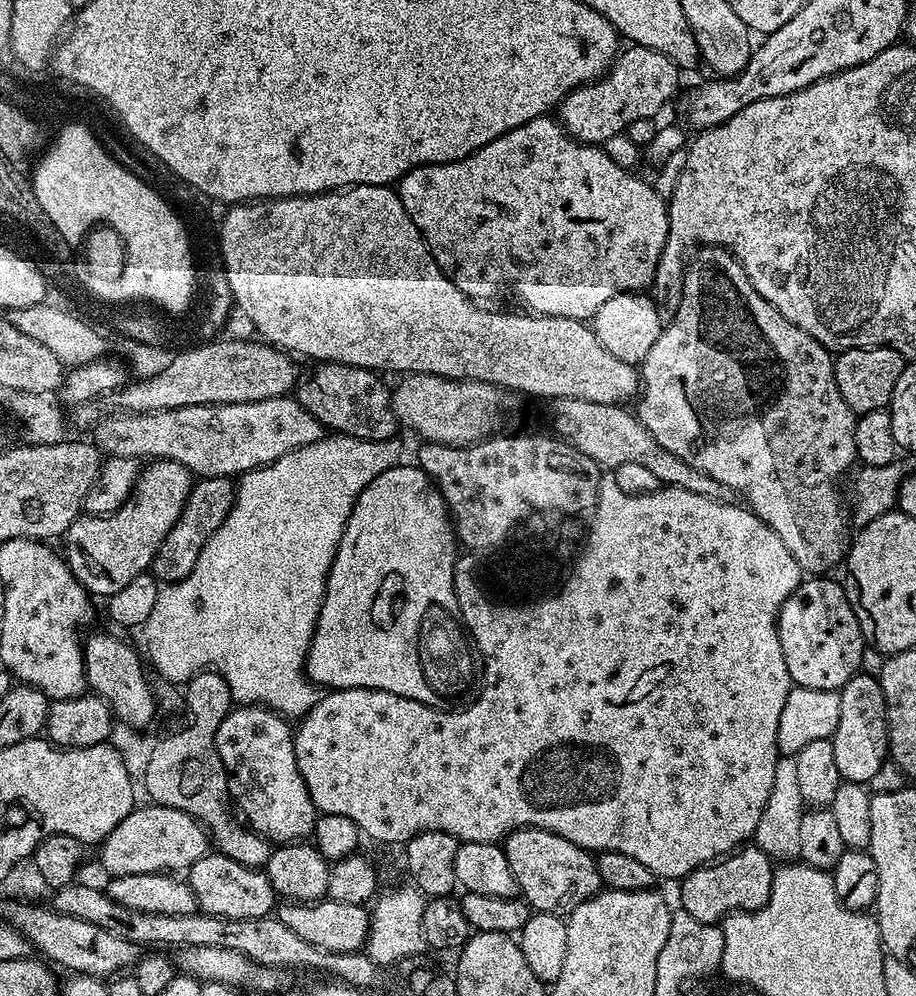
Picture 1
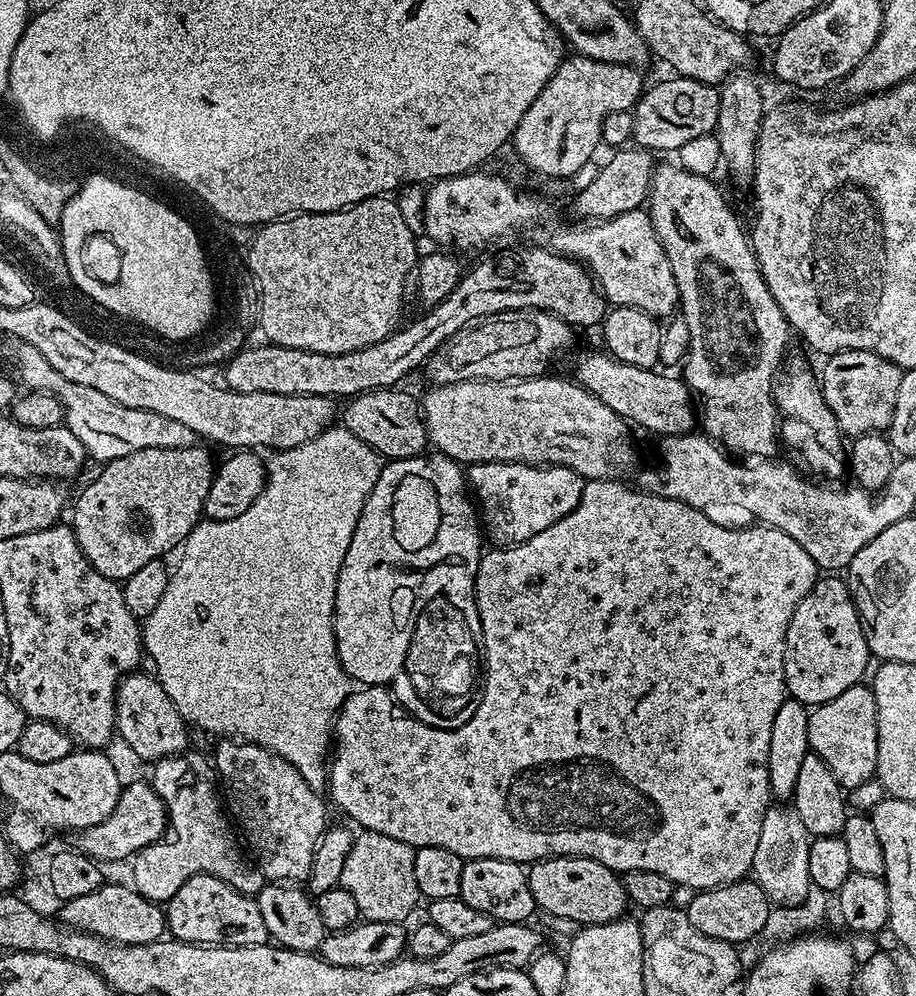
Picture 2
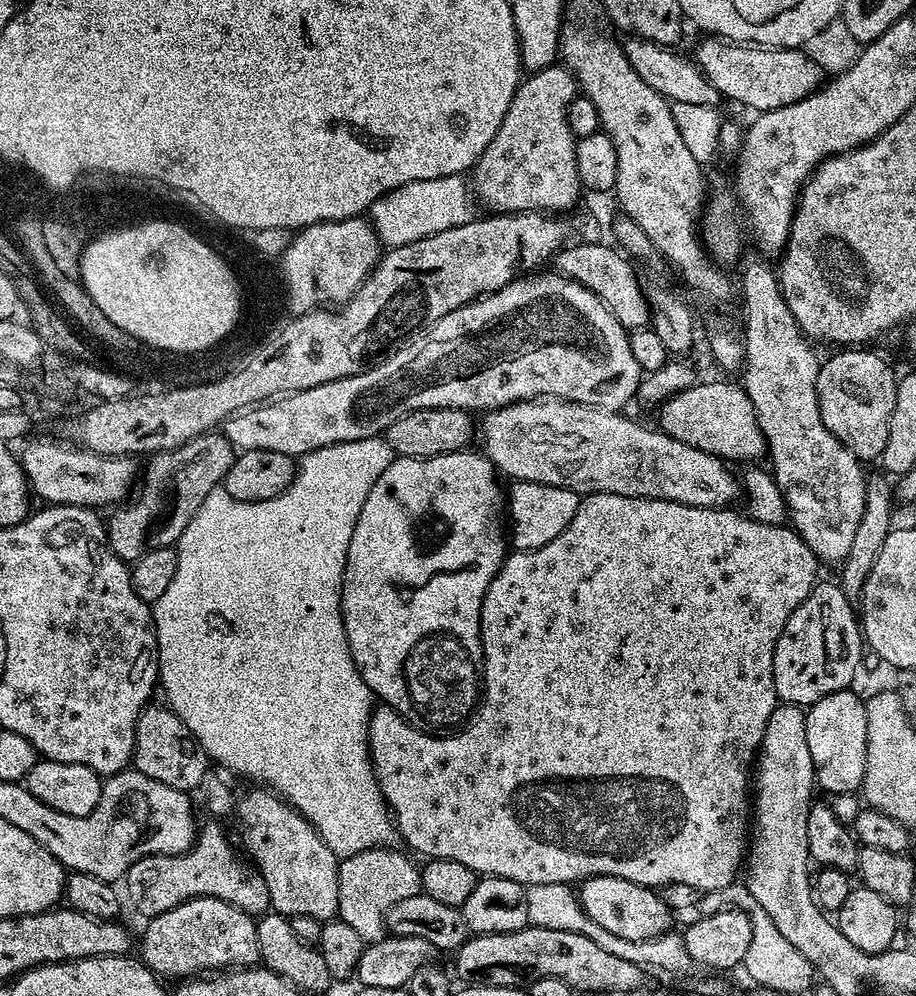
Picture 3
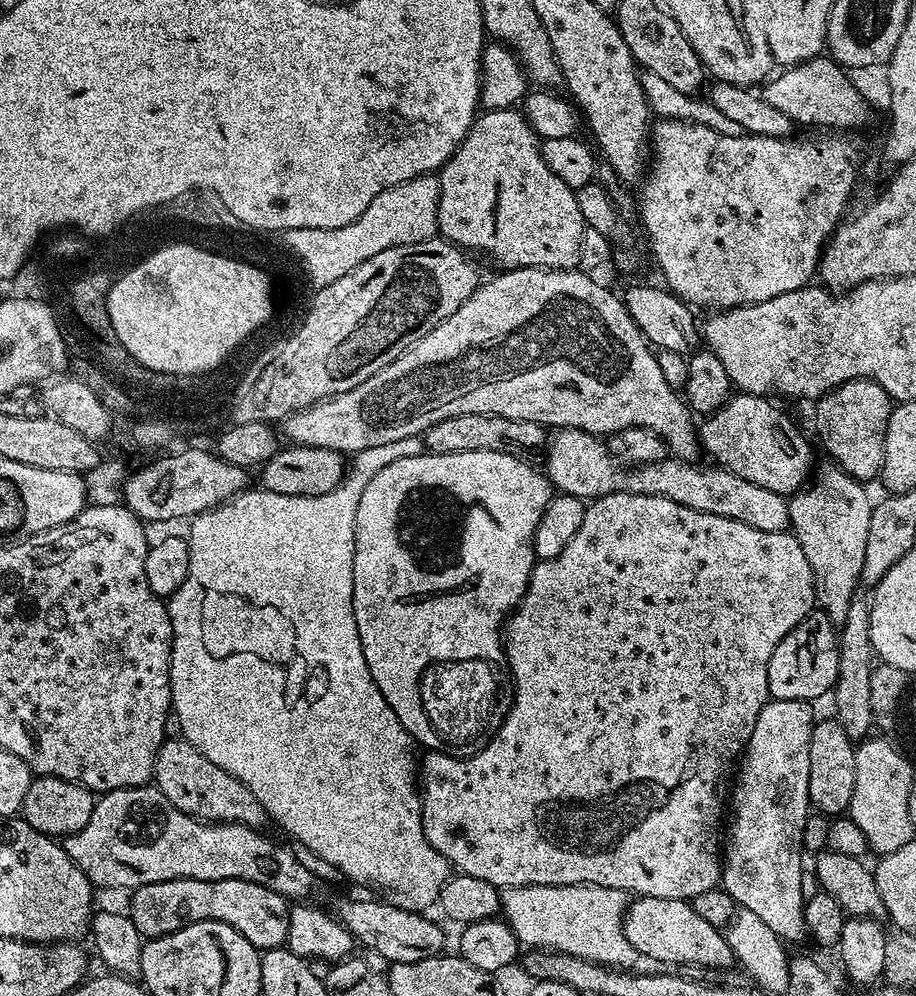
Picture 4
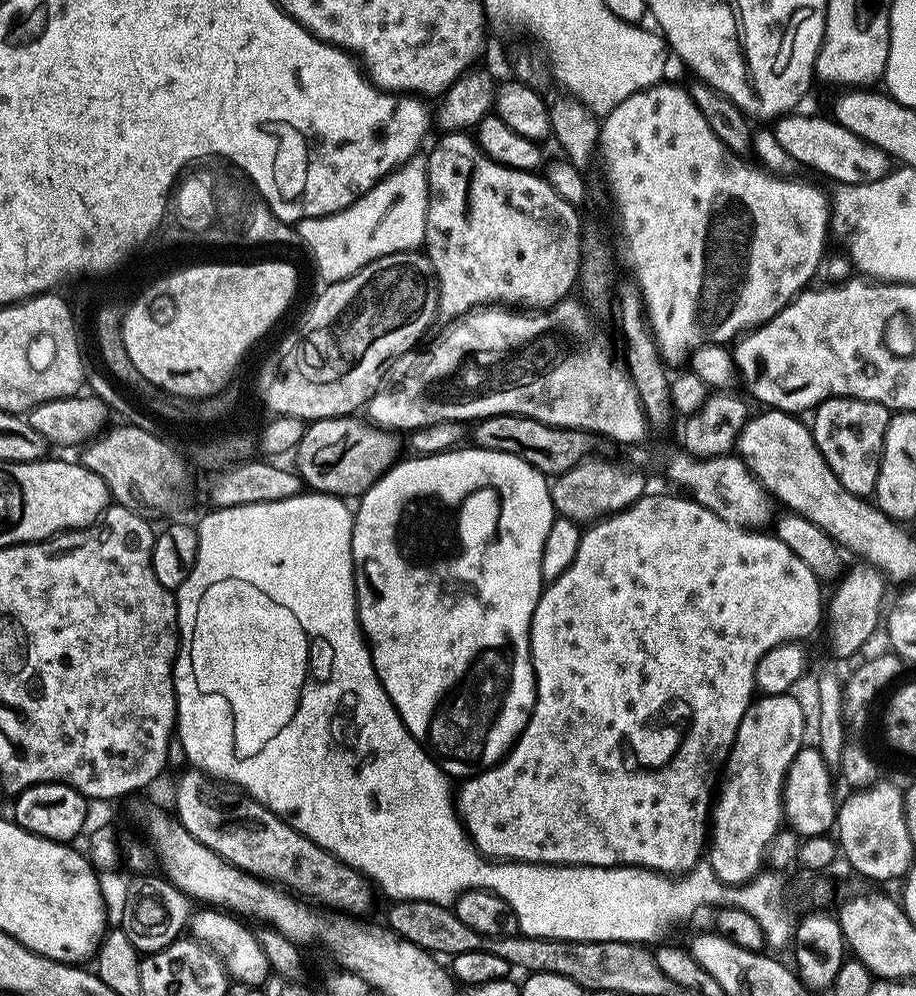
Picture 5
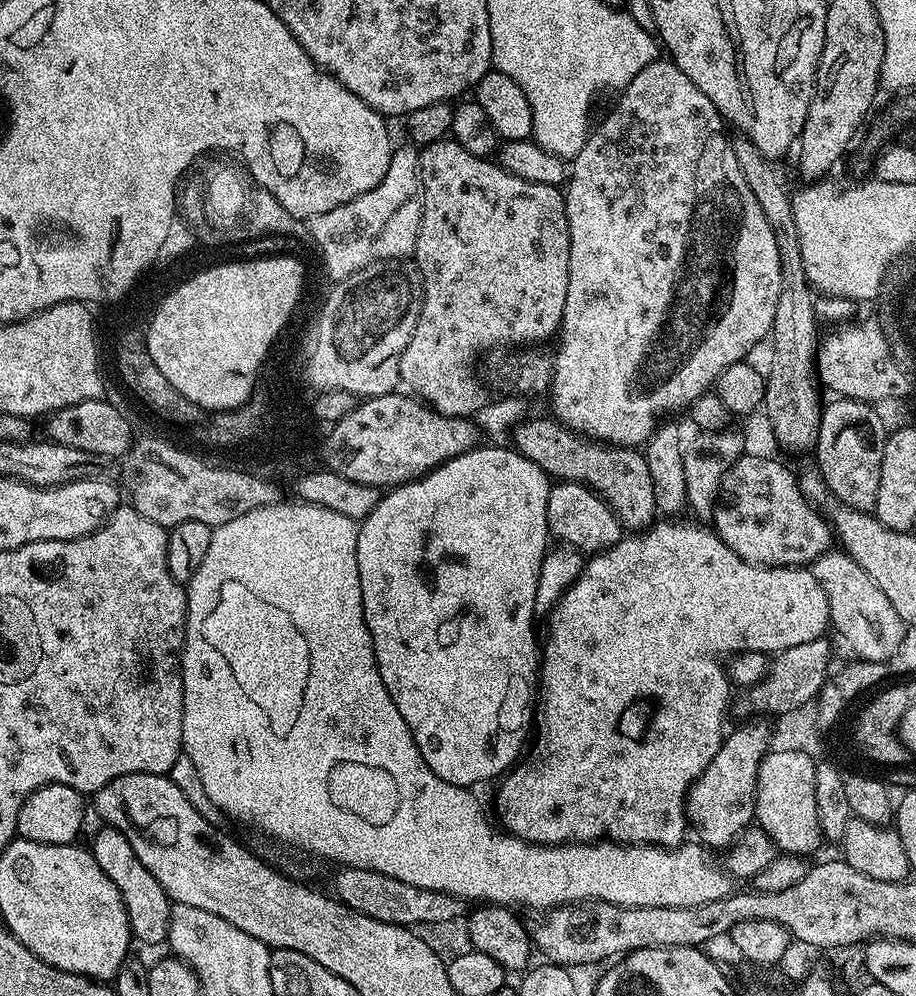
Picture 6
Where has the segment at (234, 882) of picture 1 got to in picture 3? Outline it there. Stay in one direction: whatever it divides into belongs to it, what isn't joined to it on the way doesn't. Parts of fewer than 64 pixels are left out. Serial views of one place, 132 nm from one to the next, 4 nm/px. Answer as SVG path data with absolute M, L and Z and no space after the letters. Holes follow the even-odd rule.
M213 896L187 900L145 924L140 958L162 978L178 980L233 967L253 967L260 960L256 920L232 903Z

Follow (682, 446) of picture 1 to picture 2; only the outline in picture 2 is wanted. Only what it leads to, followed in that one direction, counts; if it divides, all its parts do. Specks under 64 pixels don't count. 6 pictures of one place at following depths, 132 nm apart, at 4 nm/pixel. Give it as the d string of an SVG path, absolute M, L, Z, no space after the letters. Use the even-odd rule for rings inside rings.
M672 162L672 164L657 163L652 174L652 185L648 191L646 201L646 211L650 222L654 226L654 234L658 234L658 242L662 242L662 250L666 250L666 258L670 258L670 270L674 270L674 282L678 282L678 290L680 291L679 311L684 317L690 334L688 354L682 361L682 369L684 368L682 379L694 393L695 399L699 403L701 400L705 404L704 412L702 408L703 435L707 436L709 440L715 440L721 448L732 454L775 457L777 455L776 444L778 448L778 413L776 411L776 401L772 399L772 385L775 384L776 377L786 360L784 351L788 348L788 336L790 337L788 319L782 314L778 302L774 302L774 294L770 294L770 290L766 286L745 225L744 228L740 225L735 210L728 205L727 198L720 193L720 188L714 181L715 179L707 176L690 174L676 162Z

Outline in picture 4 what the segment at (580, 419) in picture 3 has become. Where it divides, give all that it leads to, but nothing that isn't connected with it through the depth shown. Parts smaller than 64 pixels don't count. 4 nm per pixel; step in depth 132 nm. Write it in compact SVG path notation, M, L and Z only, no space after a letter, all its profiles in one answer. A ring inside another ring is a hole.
M565 428L553 436L556 437L552 445L551 440L547 445L546 475L549 485L557 493L578 496L585 502L609 496L612 492L665 496L670 498L670 502L685 504L690 510L698 510L702 514L718 514L722 518L734 518L734 522L746 522L746 526L754 526L754 530L789 531L788 500L781 493L766 490L766 486L754 486L754 482L738 478L738 474L727 468L707 468L701 462L675 458L661 458L651 464L627 468L614 459L607 447L590 432L583 432L580 428Z

